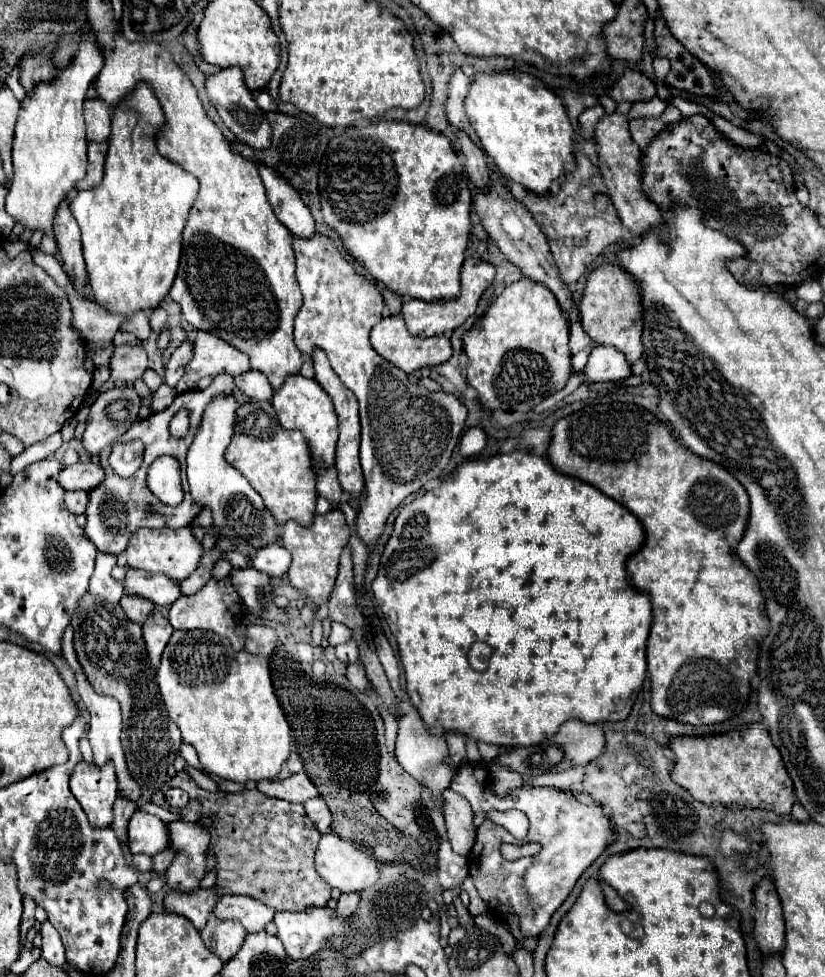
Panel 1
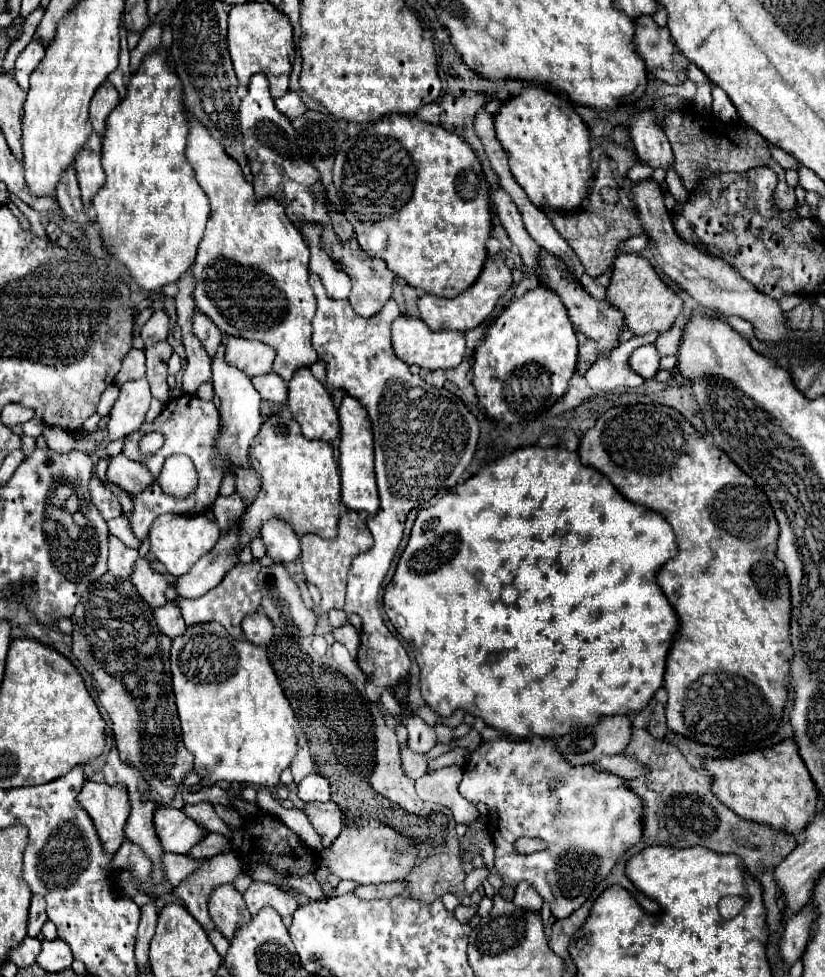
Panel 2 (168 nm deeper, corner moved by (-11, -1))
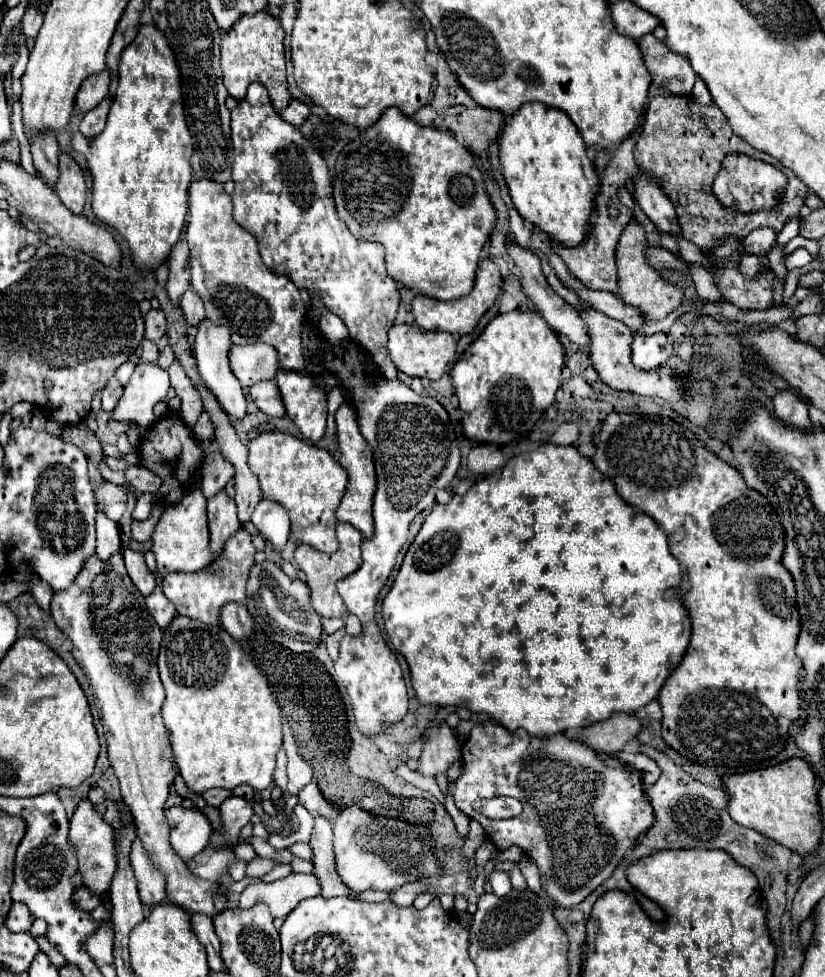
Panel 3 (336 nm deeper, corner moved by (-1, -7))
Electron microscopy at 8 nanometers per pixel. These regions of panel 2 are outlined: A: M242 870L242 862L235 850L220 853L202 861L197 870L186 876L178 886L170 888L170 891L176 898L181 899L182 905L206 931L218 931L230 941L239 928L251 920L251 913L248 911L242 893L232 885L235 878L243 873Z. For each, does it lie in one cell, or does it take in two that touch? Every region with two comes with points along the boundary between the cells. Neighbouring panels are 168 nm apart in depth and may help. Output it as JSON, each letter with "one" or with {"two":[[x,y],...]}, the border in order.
{"A":{"two":[[231,884],[223,883],[219,885],[210,894],[207,902],[208,915],[216,930]]}}

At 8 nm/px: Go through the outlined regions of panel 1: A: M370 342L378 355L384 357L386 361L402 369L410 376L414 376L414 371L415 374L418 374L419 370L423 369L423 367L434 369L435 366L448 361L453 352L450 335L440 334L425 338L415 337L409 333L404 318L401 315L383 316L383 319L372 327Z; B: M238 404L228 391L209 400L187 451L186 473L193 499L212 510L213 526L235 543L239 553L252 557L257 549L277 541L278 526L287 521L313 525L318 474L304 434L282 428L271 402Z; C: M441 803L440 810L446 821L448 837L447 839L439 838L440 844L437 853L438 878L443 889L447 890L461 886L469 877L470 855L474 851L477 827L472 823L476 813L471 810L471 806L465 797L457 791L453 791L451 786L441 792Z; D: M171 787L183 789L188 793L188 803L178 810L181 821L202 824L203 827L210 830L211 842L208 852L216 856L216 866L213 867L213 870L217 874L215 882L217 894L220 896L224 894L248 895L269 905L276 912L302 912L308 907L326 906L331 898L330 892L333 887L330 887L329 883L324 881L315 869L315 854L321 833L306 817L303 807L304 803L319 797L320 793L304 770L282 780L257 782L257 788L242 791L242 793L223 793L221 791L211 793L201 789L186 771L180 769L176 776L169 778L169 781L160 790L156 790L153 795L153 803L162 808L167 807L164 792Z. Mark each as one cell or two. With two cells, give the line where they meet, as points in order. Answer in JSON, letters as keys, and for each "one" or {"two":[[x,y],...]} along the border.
{"A":"one","B":{"two":[[239,406],[234,434],[224,457],[259,494],[265,508],[279,525]]},"C":{"two":[[448,838],[454,851],[469,857]]},"D":{"two":[[257,787],[268,796],[302,804]]}}

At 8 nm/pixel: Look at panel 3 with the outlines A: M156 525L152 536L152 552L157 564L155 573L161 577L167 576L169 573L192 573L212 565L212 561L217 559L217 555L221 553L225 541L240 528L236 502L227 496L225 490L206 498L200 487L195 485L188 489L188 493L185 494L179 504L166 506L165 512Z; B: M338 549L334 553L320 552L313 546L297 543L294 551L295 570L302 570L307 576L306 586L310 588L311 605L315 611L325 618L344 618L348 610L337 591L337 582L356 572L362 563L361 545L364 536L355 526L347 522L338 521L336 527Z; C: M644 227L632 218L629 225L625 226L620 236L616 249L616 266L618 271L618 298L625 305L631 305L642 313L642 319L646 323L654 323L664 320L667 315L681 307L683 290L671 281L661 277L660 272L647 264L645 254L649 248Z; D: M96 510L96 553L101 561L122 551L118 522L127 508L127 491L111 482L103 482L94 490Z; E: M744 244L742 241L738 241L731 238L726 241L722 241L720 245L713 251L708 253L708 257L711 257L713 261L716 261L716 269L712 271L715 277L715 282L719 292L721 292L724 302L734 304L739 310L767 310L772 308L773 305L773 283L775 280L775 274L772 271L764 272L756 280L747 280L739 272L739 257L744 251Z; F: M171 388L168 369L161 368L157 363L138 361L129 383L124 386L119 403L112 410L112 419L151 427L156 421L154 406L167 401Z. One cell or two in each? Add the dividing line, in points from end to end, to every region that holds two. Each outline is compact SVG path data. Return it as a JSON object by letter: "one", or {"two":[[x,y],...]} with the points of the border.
{"A":{"two":[[207,498],[205,510],[209,532],[209,547],[214,558]]},"B":"one","C":"one","D":{"two":[[98,505],[106,514],[117,523]]},"E":"one","F":"one"}

